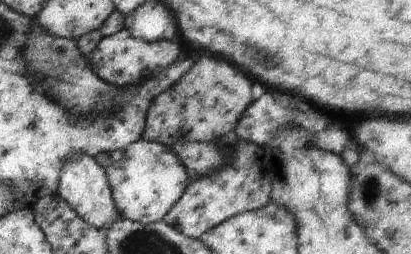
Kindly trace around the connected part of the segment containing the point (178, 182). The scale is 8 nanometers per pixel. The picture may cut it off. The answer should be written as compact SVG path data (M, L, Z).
M140 139L121 150L98 154L95 159L106 172L121 217L144 225L162 221L189 184L187 169L171 146L164 144Z

